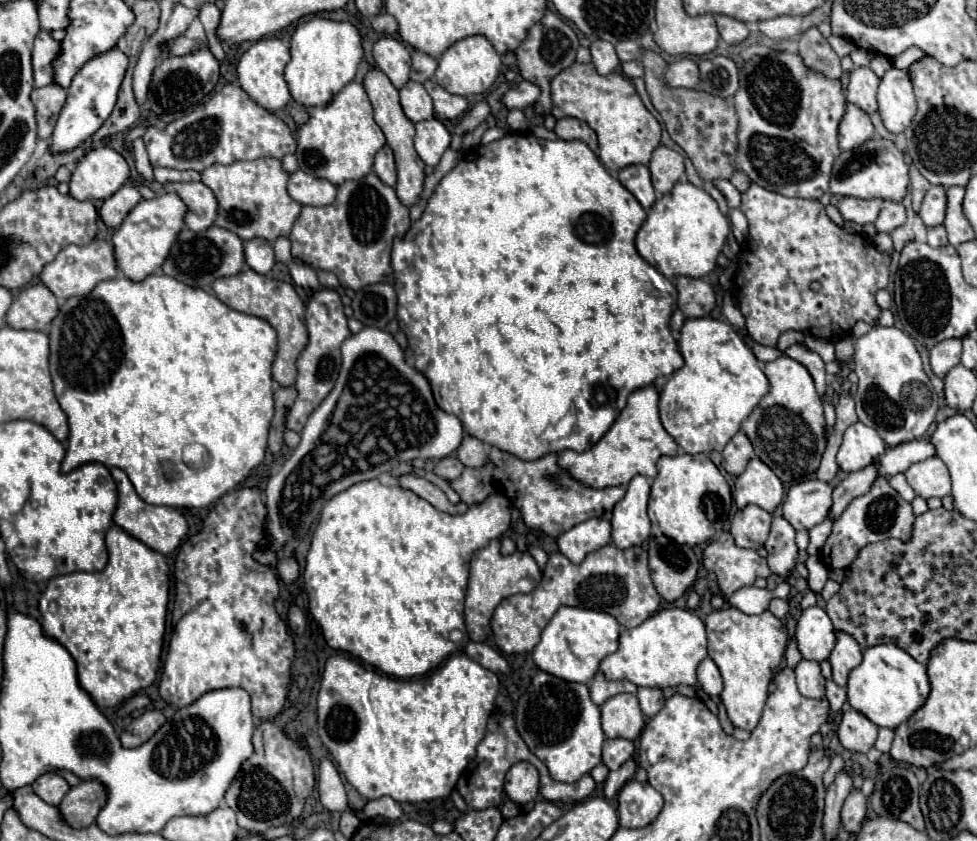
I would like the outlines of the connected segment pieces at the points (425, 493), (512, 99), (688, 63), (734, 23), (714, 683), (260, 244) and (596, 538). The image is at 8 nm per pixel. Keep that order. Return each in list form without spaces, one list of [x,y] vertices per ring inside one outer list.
[[[407,474],[407,476],[401,476],[399,482],[401,482],[403,488],[413,490],[417,496],[425,498],[427,502],[431,502],[441,512],[447,512],[447,514],[463,514],[469,508],[465,502],[457,502],[457,504],[449,502],[449,498],[445,496],[445,492],[441,488],[437,488],[433,482],[429,482],[427,478],[419,478],[415,474]]]
[[[523,80],[519,86],[511,88],[505,96],[503,96],[503,104],[513,110],[513,108],[527,108],[531,104],[535,104],[535,100],[539,98],[541,90],[539,86],[535,86],[533,82],[527,82]]]
[[[683,58],[667,66],[663,74],[667,86],[671,88],[697,88],[699,84],[699,68],[693,60]]]
[[[717,14],[715,20],[717,20],[719,34],[721,34],[721,38],[723,38],[727,44],[739,44],[739,42],[743,42],[743,40],[747,38],[747,34],[749,34],[745,22],[741,22],[741,20],[735,20],[735,18],[731,18],[731,16],[721,16],[721,14]]]
[[[705,658],[699,668],[697,668],[697,678],[699,678],[699,686],[713,698],[719,696],[723,690],[723,680],[721,680],[721,672],[715,666],[715,662],[711,658]]]
[[[263,238],[247,240],[245,242],[245,260],[257,274],[267,274],[275,264],[273,246]]]
[[[591,518],[567,530],[557,538],[559,552],[565,554],[573,564],[583,562],[589,552],[595,552],[611,542],[611,522],[603,518]]]

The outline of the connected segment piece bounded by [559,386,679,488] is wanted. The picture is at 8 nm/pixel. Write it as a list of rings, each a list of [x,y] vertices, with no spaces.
[[[645,386],[635,390],[627,406],[619,412],[617,420],[613,426],[607,430],[607,434],[591,448],[585,452],[575,452],[575,450],[565,450],[559,454],[559,466],[569,470],[579,482],[591,488],[607,488],[607,486],[627,486],[629,480],[637,474],[643,474],[647,478],[657,476],[655,462],[667,454],[675,456],[679,454],[677,442],[667,434],[659,420],[659,392],[655,386]]]

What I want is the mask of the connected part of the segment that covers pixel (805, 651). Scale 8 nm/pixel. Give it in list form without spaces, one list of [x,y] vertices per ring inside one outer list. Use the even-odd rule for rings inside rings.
[[[811,606],[803,610],[801,618],[797,620],[797,632],[795,632],[799,652],[807,660],[827,660],[831,650],[835,648],[835,628],[827,616],[827,612],[819,606]]]

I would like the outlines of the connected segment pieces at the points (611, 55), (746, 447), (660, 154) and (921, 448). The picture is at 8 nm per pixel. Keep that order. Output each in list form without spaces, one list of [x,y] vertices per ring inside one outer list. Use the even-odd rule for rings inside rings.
[[[593,40],[591,56],[593,56],[593,64],[599,74],[611,74],[621,64],[615,54],[615,46],[607,40]]]
[[[739,430],[727,442],[727,446],[723,450],[723,468],[731,476],[739,476],[753,456],[755,456],[755,452],[753,452],[753,446],[751,446],[749,438]]]
[[[659,146],[653,152],[651,164],[651,178],[653,178],[653,188],[659,196],[667,194],[675,182],[683,176],[685,172],[685,164],[683,164],[683,156],[667,146]]]
[[[911,440],[895,448],[887,448],[885,454],[875,460],[875,464],[879,466],[879,474],[887,478],[905,472],[911,464],[921,462],[929,456],[935,456],[935,448],[929,440]]]

